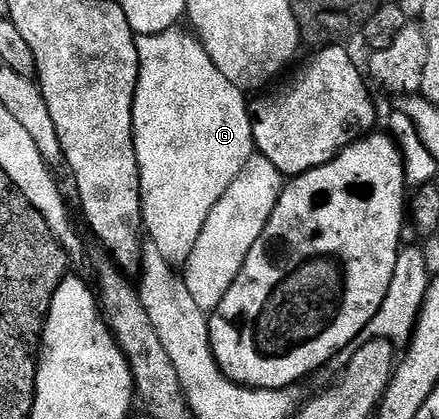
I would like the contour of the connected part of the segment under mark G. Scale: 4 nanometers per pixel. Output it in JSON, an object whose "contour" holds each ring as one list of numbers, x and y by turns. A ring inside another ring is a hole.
{"contour":[[181,26,170,27,164,33,156,33,138,39,140,73,134,98,134,144,140,169,140,185,142,186,144,231,149,242,154,243,156,249,160,249,164,261,168,261,172,265,184,265,188,261,188,257,192,257,192,249,196,246,196,240,200,238,200,229,204,229,204,221,208,221,208,213,212,213,212,205,216,205,216,201,220,201,220,197,224,197,228,185,232,185,232,181,236,181,236,177,244,169,246,162,255,158,256,155,247,96,242,88,232,85,232,81,228,81,228,77,224,77,224,73,220,73,220,69,216,69,216,65,208,57,206,50,202,48,201,42,189,30,186,30,187,32,182,30]]}

